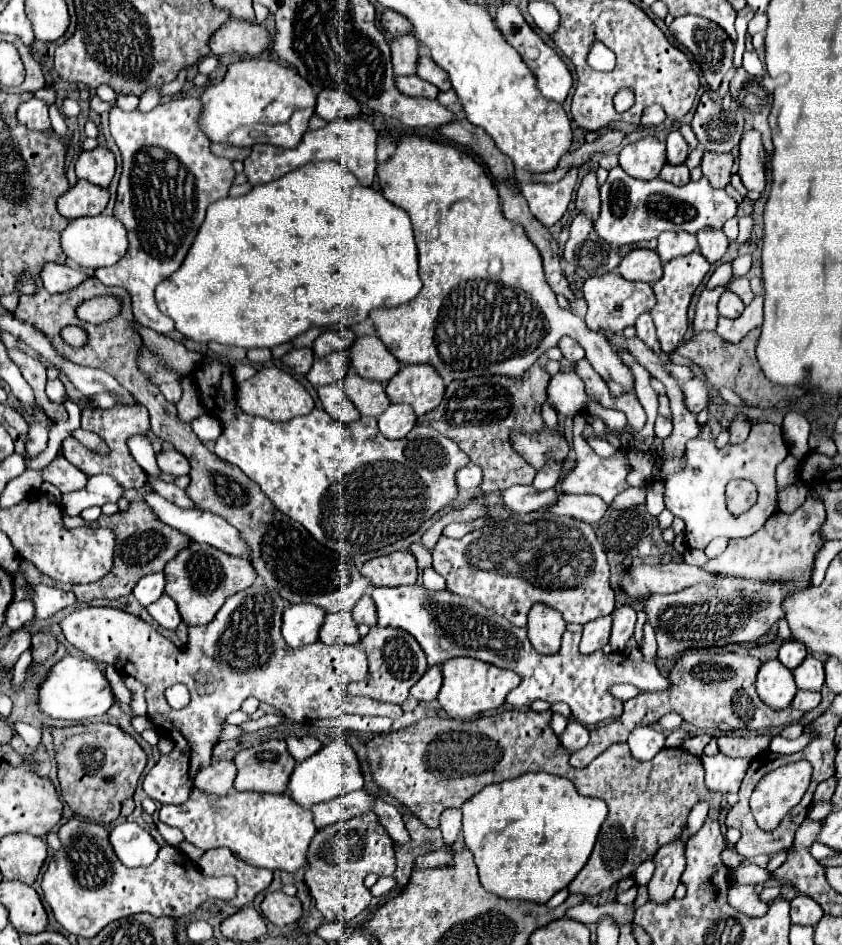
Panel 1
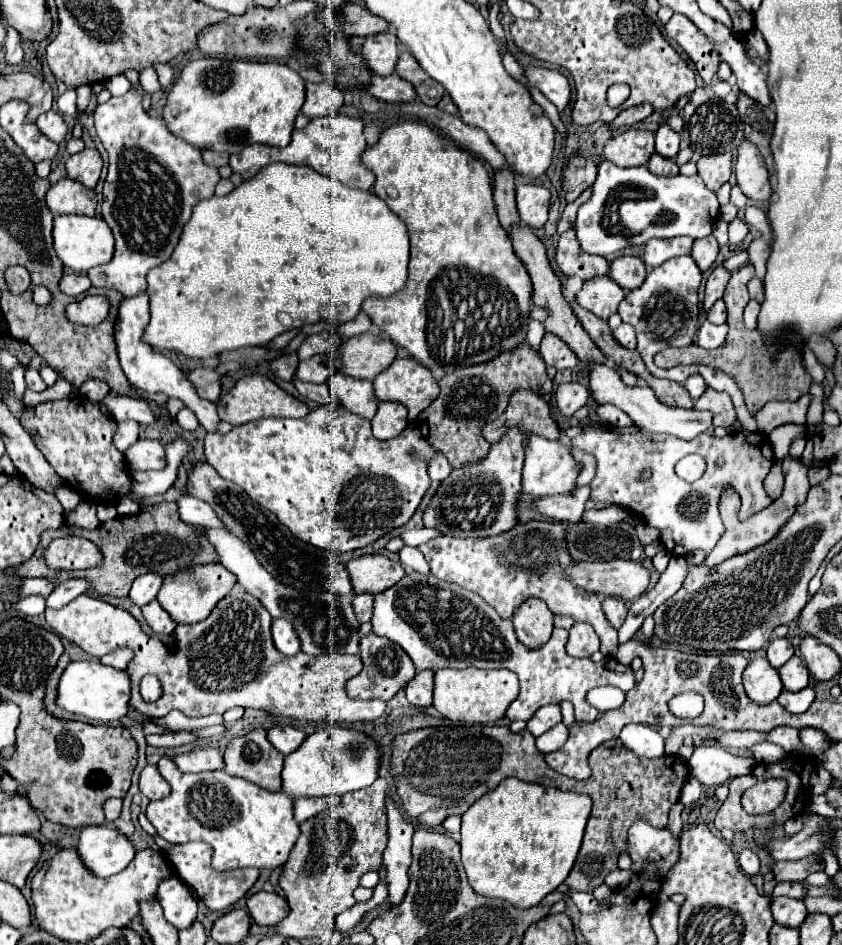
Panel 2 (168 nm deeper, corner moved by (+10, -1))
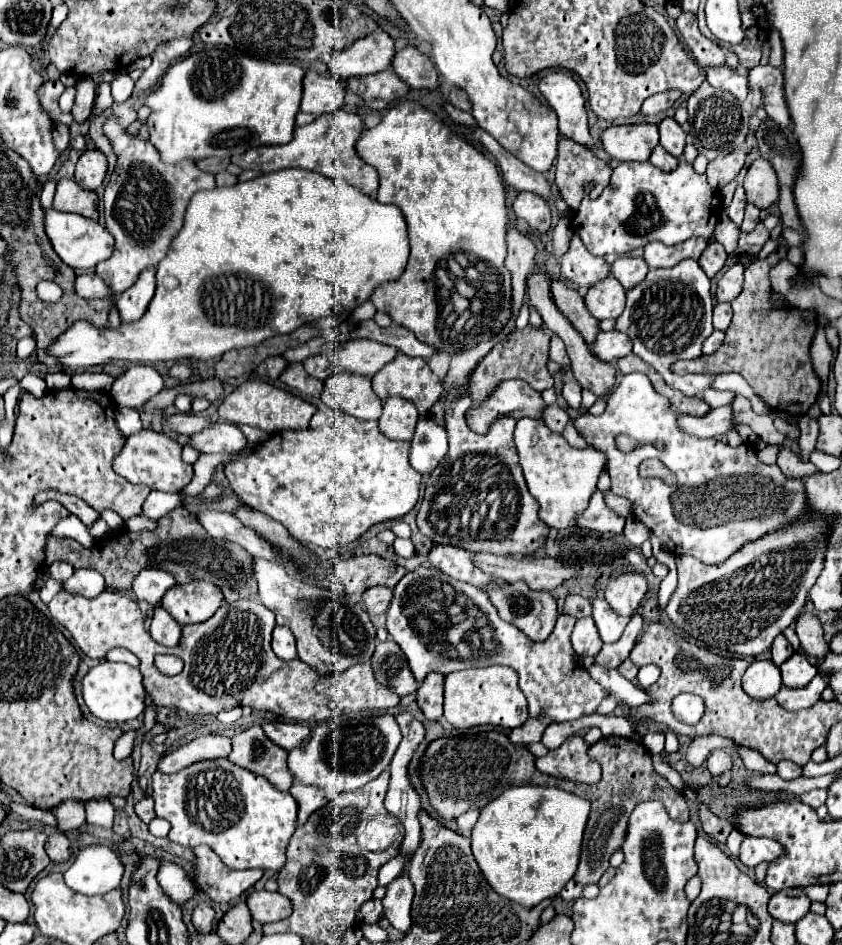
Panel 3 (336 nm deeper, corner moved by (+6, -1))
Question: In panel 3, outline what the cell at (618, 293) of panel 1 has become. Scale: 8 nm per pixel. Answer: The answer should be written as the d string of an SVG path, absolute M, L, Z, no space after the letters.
M609 275L589 289L585 305L595 319L617 319L625 309L625 289Z

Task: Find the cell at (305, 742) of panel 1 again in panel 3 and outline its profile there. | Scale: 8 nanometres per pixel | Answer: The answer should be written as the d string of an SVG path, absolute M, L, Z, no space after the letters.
M263 723L261 725L265 735L277 743L279 747L283 747L285 751L291 751L293 747L299 747L299 743L309 735L309 727L301 725L301 723Z

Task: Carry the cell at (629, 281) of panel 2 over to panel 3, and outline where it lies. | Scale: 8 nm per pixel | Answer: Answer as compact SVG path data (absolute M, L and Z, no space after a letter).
M619 257L613 265L611 265L611 273L613 277L617 277L617 281L621 281L621 285L625 289L633 289L635 285L639 285L645 275L647 275L647 263L639 257Z

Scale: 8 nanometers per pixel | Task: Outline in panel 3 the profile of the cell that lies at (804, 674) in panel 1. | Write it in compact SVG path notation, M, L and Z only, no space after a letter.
M793 653L791 659L787 659L779 669L781 669L783 685L791 689L805 687L817 675L817 667L803 653Z

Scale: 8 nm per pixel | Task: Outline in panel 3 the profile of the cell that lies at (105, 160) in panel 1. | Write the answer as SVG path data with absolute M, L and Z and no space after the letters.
M99 149L85 151L75 165L75 181L89 191L95 191L107 175L107 159Z

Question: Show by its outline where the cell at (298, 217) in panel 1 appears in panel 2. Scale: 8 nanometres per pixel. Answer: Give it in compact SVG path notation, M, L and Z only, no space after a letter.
M275 163L259 171L253 179L243 181L239 187L235 187L225 197L211 197L203 199L193 207L193 215L189 223L185 225L185 231L181 235L181 243L177 245L177 251L173 255L157 265L147 275L149 283L149 301L151 301L151 321L147 325L145 341L155 349L171 349L179 351L187 357L215 357L221 351L241 349L241 347L257 347L267 345L273 337L299 329L303 325L329 321L329 323L347 323L355 319L361 311L361 303L367 297L381 297L387 299L395 293L399 293L407 283L407 263L409 263L409 235L405 223L387 207L383 199L379 199L375 193L361 191L361 189L349 189L339 179L331 179L327 175L321 175L309 167L301 165L287 165L287 163Z

